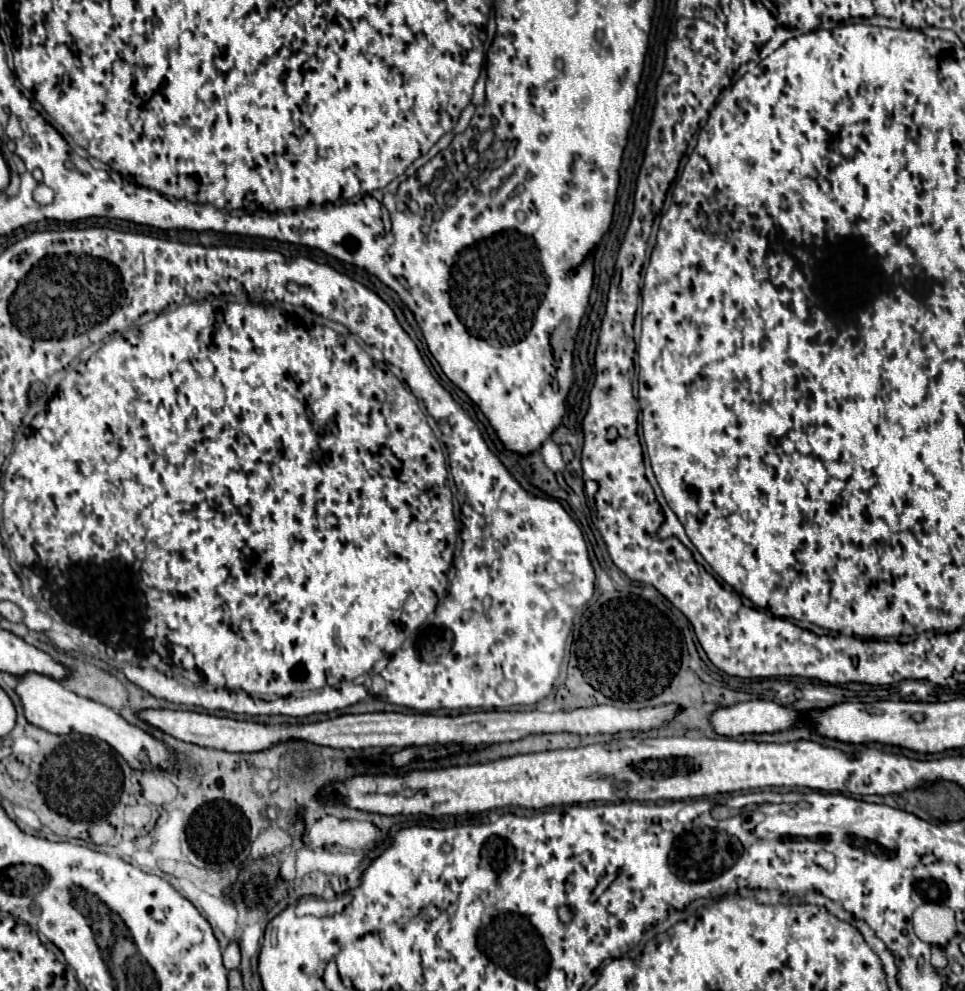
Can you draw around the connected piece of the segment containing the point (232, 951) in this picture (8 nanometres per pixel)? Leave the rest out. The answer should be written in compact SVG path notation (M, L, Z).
M228 944L222 954L224 966L228 971L239 967L241 955L238 944Z

